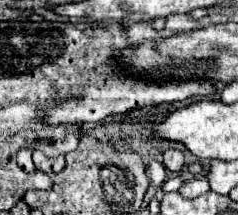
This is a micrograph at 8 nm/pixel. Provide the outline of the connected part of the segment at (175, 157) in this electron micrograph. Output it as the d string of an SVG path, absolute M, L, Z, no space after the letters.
M176 149L164 151L164 153L162 153L162 159L164 159L164 167L166 167L168 171L178 173L178 171L184 167L184 155L182 155L180 151L176 151Z

